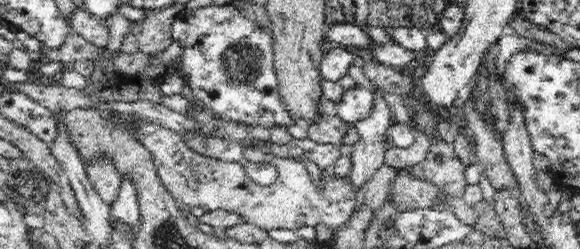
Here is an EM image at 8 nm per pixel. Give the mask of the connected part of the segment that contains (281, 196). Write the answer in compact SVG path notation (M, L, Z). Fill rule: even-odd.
M148 123L141 126L140 140L150 151L154 164L172 196L185 204L200 205L206 210L228 209L239 212L246 223L256 225L263 232L288 228L295 230L302 224L313 227L318 223L326 224L332 229L350 220L355 209L354 191L342 179L330 179L329 171L323 173L322 190L317 190L310 181L304 163L292 159L280 159L258 149L243 149L248 161L268 163L276 169L276 178L270 184L260 184L252 180L245 171L245 166L216 160L194 152L186 139L177 132L163 126Z

